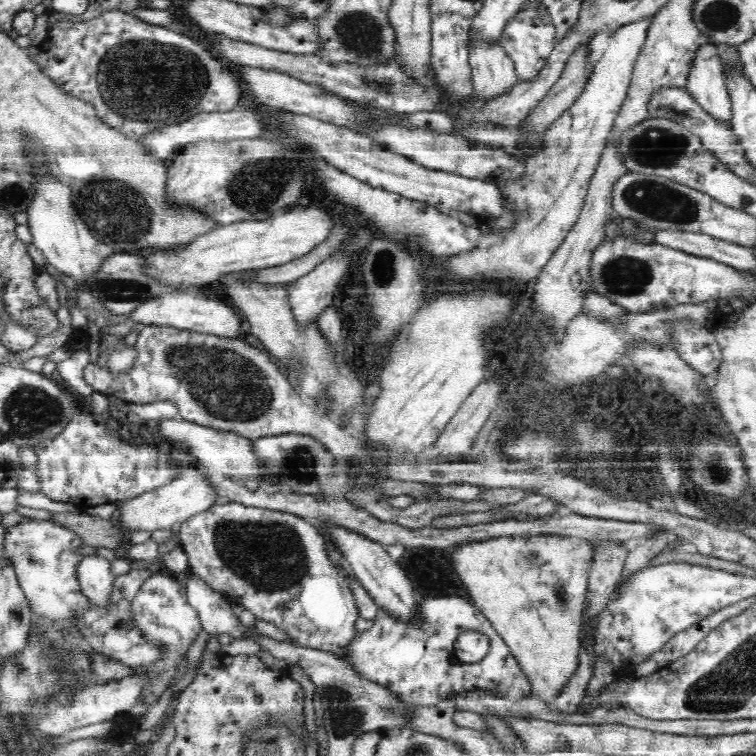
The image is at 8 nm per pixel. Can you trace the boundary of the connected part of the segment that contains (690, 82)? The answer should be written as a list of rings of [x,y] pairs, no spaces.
[[[713,43],[703,46],[690,71],[684,93],[690,95],[718,125],[730,129],[733,122],[733,102],[727,79]]]

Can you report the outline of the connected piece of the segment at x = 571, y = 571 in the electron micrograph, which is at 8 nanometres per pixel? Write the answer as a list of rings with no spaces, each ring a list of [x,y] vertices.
[[[546,535],[471,542],[456,546],[456,551],[452,554],[452,566],[468,588],[467,597],[502,635],[511,653],[525,667],[525,673],[533,683],[533,694],[536,693],[542,700],[552,700],[568,680],[568,674],[572,674],[578,664],[580,626],[592,565],[592,550],[590,543],[576,537]]]

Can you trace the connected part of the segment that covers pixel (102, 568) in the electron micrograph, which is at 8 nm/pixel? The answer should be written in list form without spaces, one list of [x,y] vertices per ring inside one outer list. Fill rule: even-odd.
[[[102,555],[80,556],[80,562],[74,566],[74,575],[80,585],[80,591],[100,606],[110,596],[112,574],[110,563]]]

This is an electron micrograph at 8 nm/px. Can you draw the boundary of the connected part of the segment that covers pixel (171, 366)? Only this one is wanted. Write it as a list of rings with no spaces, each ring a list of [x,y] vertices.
[[[146,325],[138,333],[137,340],[133,344],[132,349],[134,349],[135,358],[131,360],[131,366],[127,368],[126,371],[114,371],[114,368],[110,367],[108,363],[107,366],[100,366],[96,362],[90,362],[84,368],[84,383],[87,383],[89,386],[92,386],[92,389],[103,395],[115,396],[122,401],[136,402],[140,404],[154,403],[154,402],[172,402],[176,409],[179,411],[179,416],[184,420],[190,420],[191,422],[212,428],[213,430],[224,430],[227,432],[234,432],[235,434],[241,435],[246,439],[254,439],[257,437],[266,437],[269,435],[280,435],[281,433],[291,433],[294,435],[302,435],[311,437],[314,440],[317,440],[318,444],[321,444],[326,450],[331,450],[332,452],[337,452],[341,454],[346,459],[347,455],[355,454],[355,450],[358,449],[360,444],[360,438],[358,435],[350,436],[348,432],[341,430],[339,424],[334,419],[334,417],[324,415],[318,415],[315,412],[315,408],[306,400],[301,394],[297,394],[293,387],[288,381],[287,375],[280,363],[276,360],[265,349],[260,350],[246,342],[242,337],[224,335],[224,334],[208,334],[206,331],[202,330],[186,330],[185,328],[178,328],[177,326],[162,326],[162,325]]]

